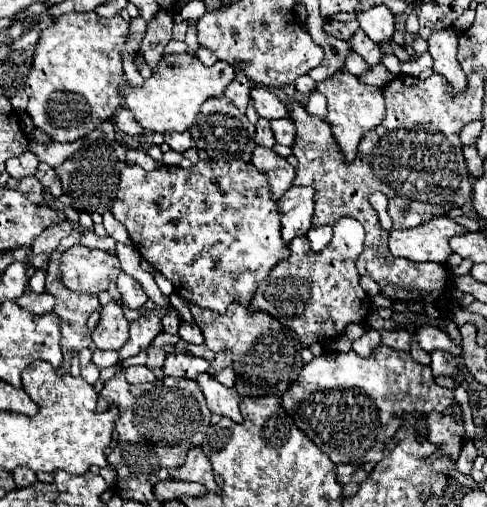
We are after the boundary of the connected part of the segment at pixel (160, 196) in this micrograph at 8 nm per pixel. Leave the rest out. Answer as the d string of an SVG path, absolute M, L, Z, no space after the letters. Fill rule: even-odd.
M200 160L188 170L162 166L154 172L146 172L140 166L126 166L120 174L112 214L126 226L140 256L172 282L178 296L216 312L224 312L234 302L248 306L256 286L282 258L286 258L286 254L290 254L280 238L280 214L276 202L270 198L266 176L258 174L252 162Z

